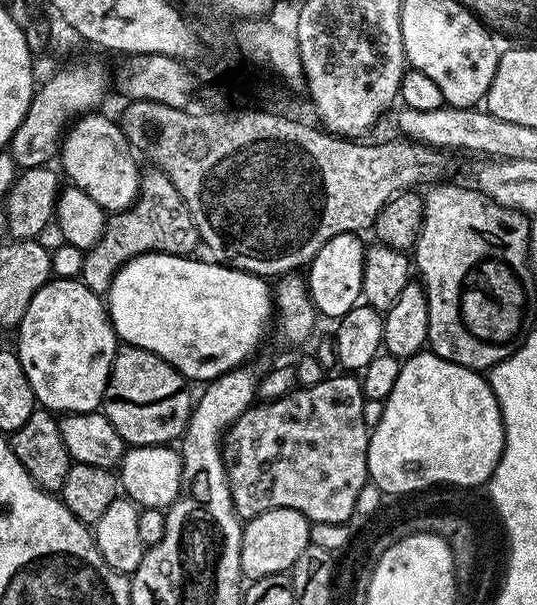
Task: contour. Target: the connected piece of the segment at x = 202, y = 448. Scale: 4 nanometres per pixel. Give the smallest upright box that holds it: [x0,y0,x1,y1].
[179,364,259,536]

